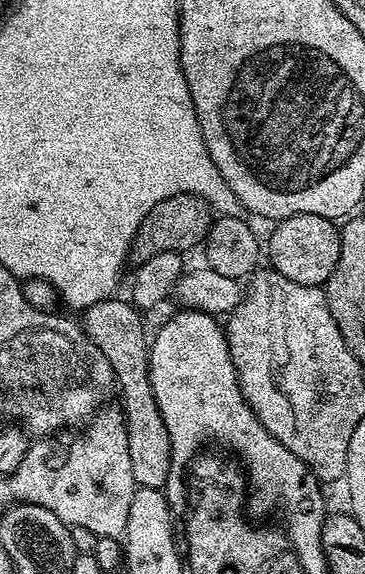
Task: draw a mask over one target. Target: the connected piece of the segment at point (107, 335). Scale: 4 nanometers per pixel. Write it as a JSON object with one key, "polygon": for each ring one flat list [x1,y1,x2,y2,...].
{"polygon":[[117,296,88,307,81,314,82,330,104,351,104,359,114,372,117,392,122,392,120,408,125,421,158,421,162,416,155,403,154,393,150,383,150,350,148,348,148,333,142,326,143,314,129,300,118,301]]}

